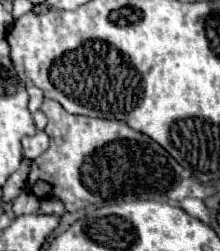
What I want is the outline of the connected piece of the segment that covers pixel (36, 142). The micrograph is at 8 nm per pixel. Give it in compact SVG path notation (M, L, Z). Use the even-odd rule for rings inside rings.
M37 132L35 136L25 136L21 140L23 144L23 158L27 160L35 160L39 154L43 154L49 146L49 138L45 132Z

